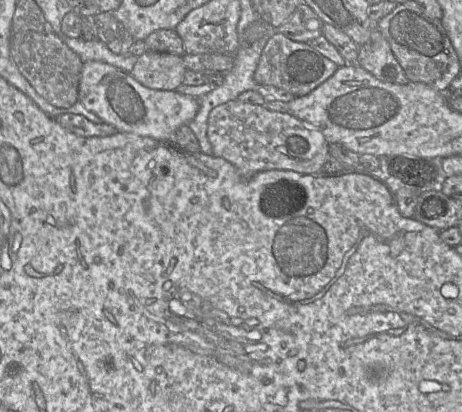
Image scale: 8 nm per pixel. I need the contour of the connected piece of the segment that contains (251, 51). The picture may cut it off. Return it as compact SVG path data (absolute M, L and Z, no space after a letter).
M268 28L268 34L250 45L241 45L234 54L234 65L224 75L224 81L199 99L199 110L188 124L200 144L200 151L213 155L212 146L207 138L207 122L210 111L226 102L236 100L238 95L247 90L257 89L254 73L262 50L277 28Z

